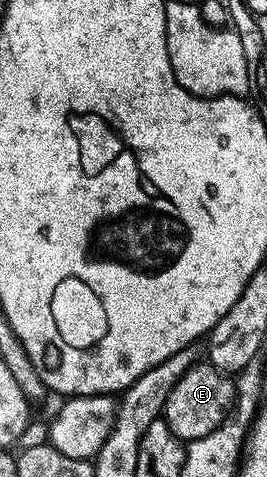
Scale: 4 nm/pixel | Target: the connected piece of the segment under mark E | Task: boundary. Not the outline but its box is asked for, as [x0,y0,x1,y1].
[161,360,236,443]

